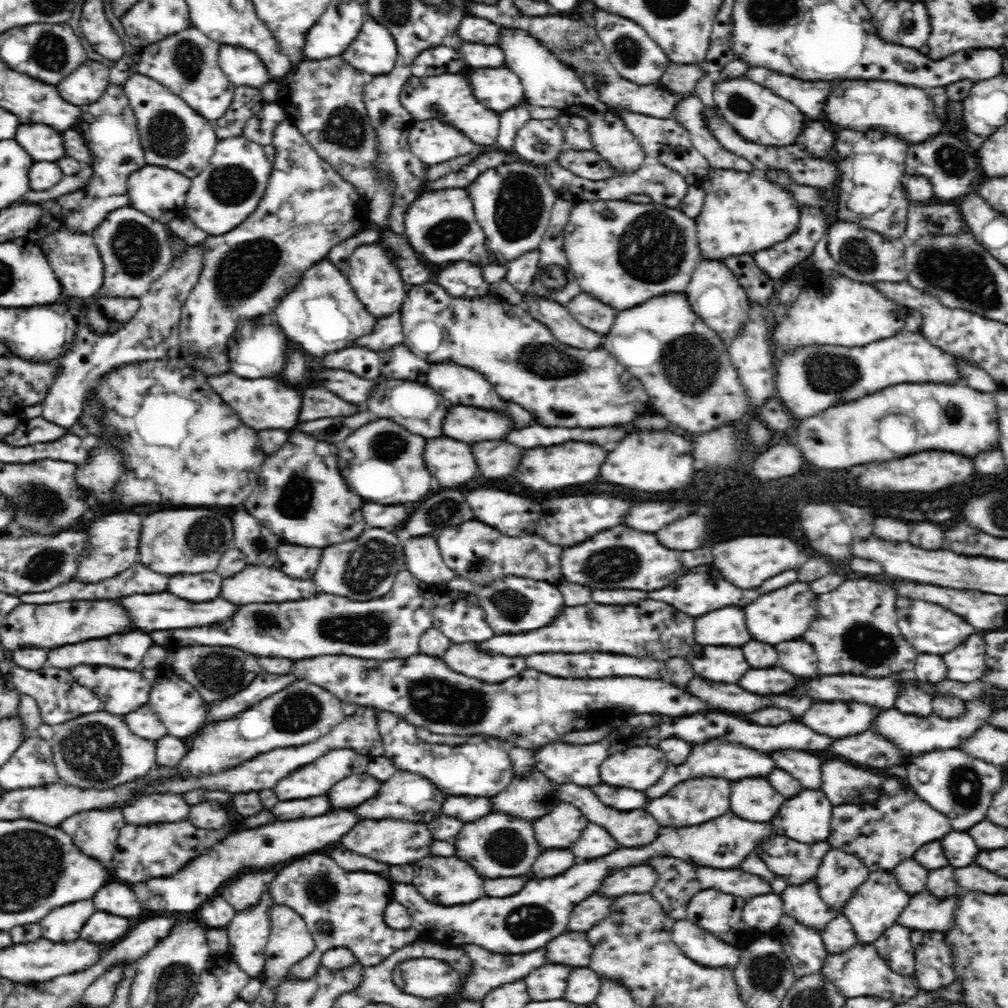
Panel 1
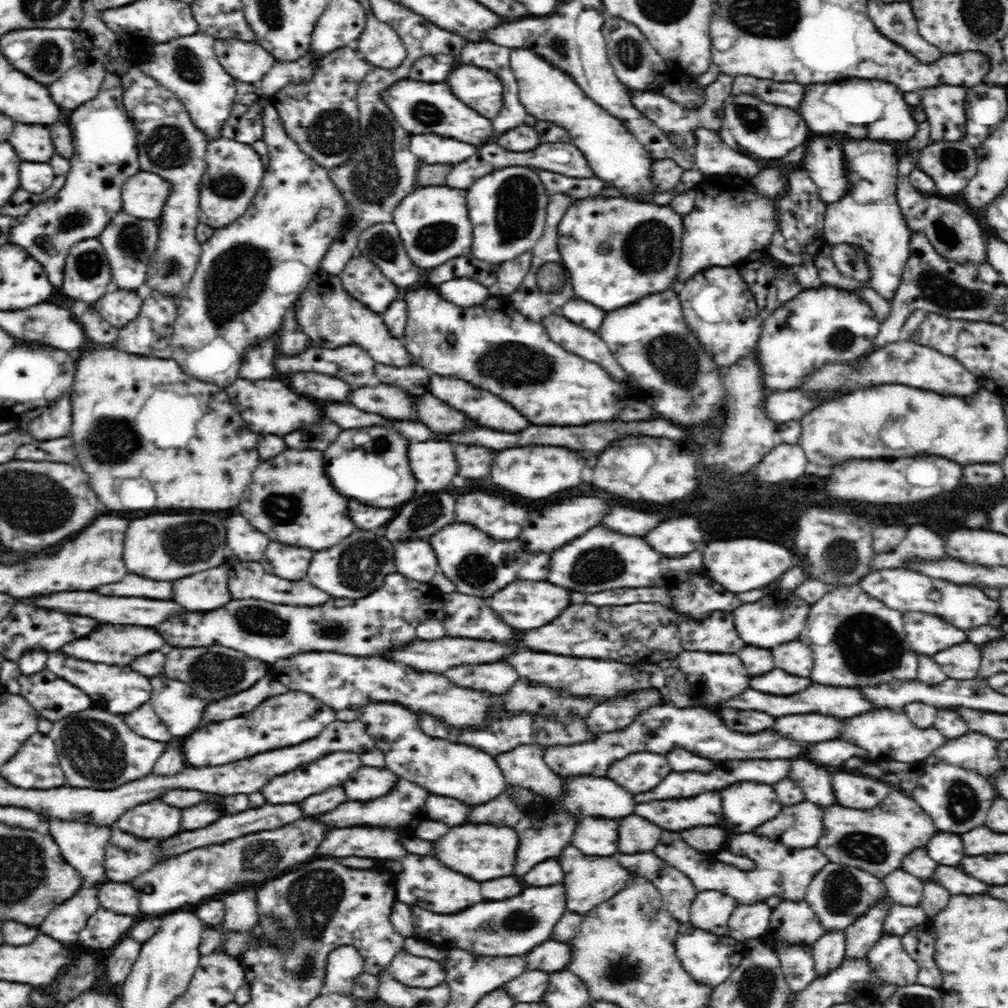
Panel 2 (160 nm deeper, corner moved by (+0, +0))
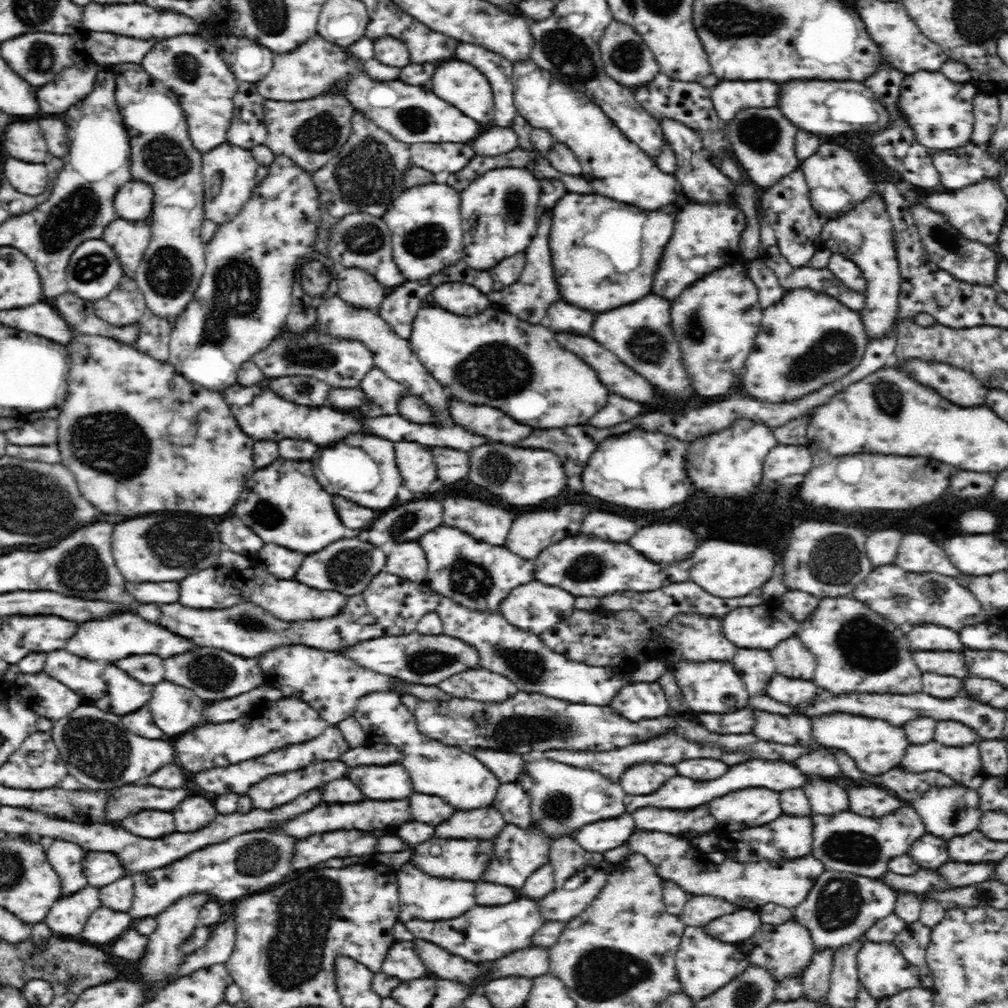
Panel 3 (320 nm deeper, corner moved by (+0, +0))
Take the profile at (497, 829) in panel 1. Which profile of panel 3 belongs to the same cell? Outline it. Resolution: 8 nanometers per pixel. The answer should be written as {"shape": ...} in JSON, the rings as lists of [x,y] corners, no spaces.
{"shape":[[[432,838],[424,844],[418,844],[414,848],[412,864],[428,872],[430,876],[438,878],[452,878],[452,880],[474,880],[478,881],[478,876],[482,877],[482,870],[487,866],[488,860],[492,856],[492,841],[490,839],[474,840],[442,840],[442,838]]]}

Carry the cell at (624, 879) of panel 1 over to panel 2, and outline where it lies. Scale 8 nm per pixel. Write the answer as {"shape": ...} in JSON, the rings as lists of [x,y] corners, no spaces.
{"shape":[[[570,844],[566,848],[562,848],[562,852],[558,854],[558,859],[564,872],[562,885],[566,888],[566,912],[580,913],[582,915],[592,910],[596,904],[604,903],[608,898],[612,898],[616,892],[620,892],[626,885],[634,882],[637,873],[631,873],[623,868],[614,853],[609,858],[594,857],[592,854],[582,854],[576,846]]]}

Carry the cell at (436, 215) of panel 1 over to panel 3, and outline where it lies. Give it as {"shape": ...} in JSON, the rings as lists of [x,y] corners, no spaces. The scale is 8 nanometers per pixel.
{"shape":[[[422,184],[422,186],[405,189],[382,214],[382,219],[390,229],[393,259],[397,264],[397,269],[405,276],[405,281],[422,281],[430,276],[436,276],[442,268],[452,268],[462,258],[464,244],[462,244],[460,204],[460,192],[455,188],[450,188],[448,184]]]}

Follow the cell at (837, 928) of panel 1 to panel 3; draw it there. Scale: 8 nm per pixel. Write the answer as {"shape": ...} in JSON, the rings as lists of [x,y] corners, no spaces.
{"shape":[[[828,949],[814,953],[806,970],[800,974],[802,981],[802,999],[808,1001],[826,1000],[832,970],[833,954]]]}

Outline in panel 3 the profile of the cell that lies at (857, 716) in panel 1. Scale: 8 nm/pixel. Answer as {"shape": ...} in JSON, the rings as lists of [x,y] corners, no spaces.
{"shape":[[[754,710],[754,718],[756,718],[756,724],[752,734],[756,738],[762,738],[766,742],[776,742],[776,744],[792,744],[792,746],[814,744],[812,726],[806,716],[800,716],[800,714],[780,716],[780,714]]]}

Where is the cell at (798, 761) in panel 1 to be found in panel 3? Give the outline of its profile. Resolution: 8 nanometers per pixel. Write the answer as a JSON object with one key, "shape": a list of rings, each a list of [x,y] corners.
{"shape":[[[810,778],[810,784],[804,788],[810,798],[810,806],[814,814],[835,815],[842,811],[850,811],[848,794],[834,782],[826,782],[822,778]]]}

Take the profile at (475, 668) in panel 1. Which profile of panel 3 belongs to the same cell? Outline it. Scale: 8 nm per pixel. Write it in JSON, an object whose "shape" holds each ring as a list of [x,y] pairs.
{"shape":[[[476,668],[453,674],[450,678],[436,685],[453,698],[492,703],[500,702],[498,698],[510,698],[518,688],[506,676],[490,670]]]}

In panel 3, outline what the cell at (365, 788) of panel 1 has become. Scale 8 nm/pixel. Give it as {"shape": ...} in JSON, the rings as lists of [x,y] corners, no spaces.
{"shape":[[[358,766],[350,770],[350,780],[362,790],[364,796],[374,800],[400,800],[410,796],[412,780],[404,766]]]}

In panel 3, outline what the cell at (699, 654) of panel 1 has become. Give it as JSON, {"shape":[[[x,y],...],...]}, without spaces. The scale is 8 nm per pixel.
{"shape":[[[682,661],[672,666],[672,672],[678,686],[682,690],[690,690],[690,692],[682,692],[682,694],[684,694],[684,700],[688,702],[688,706],[694,708],[694,712],[708,712],[708,714],[726,714],[728,712],[730,714],[740,708],[748,708],[750,696],[730,662]]]}

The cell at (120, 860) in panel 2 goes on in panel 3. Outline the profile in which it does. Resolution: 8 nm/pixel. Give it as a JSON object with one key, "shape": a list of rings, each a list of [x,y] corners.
{"shape":[[[86,851],[82,863],[83,874],[88,884],[97,889],[127,876],[127,870],[118,861],[117,854],[112,851]]]}

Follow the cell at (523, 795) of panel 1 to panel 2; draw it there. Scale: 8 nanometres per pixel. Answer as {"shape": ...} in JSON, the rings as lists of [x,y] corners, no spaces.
{"shape":[[[504,792],[496,800],[490,800],[488,804],[474,806],[470,810],[468,818],[466,818],[466,824],[492,824],[513,827],[523,817],[521,810],[509,798],[509,794]]]}

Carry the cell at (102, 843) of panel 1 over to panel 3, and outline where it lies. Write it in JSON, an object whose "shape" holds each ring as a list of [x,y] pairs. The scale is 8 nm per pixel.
{"shape":[[[62,839],[49,840],[46,846],[46,861],[59,875],[61,884],[66,888],[66,896],[88,886],[83,874],[84,854],[86,851],[80,845]]]}

